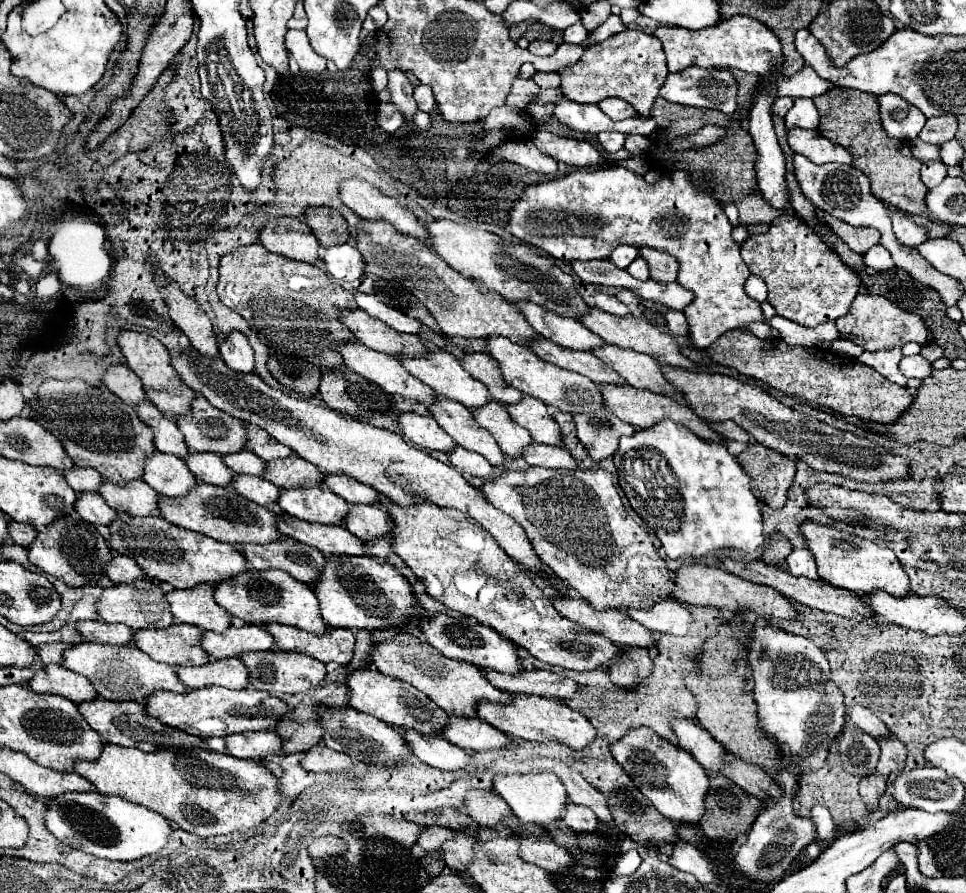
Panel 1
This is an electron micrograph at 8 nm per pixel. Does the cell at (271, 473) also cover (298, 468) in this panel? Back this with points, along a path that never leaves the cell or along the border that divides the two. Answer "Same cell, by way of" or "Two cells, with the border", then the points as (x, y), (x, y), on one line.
Same cell, by way of (285, 473)

